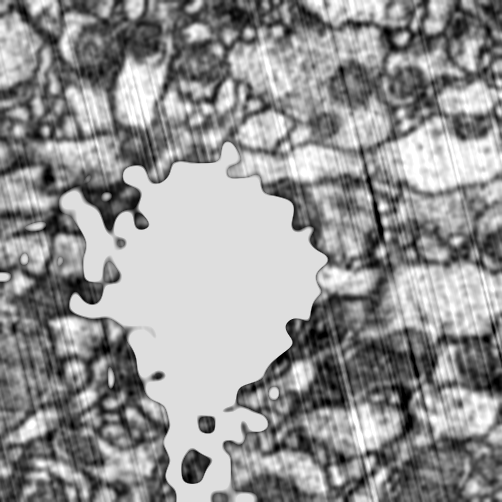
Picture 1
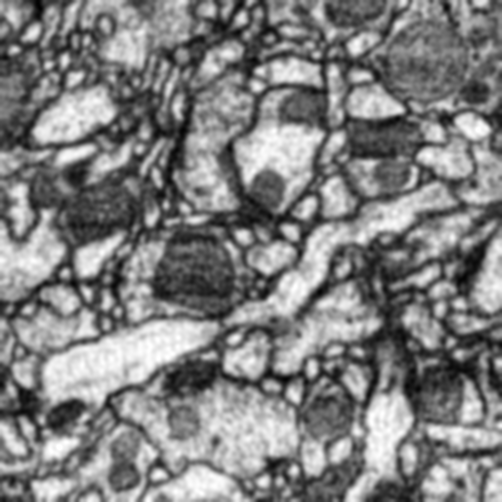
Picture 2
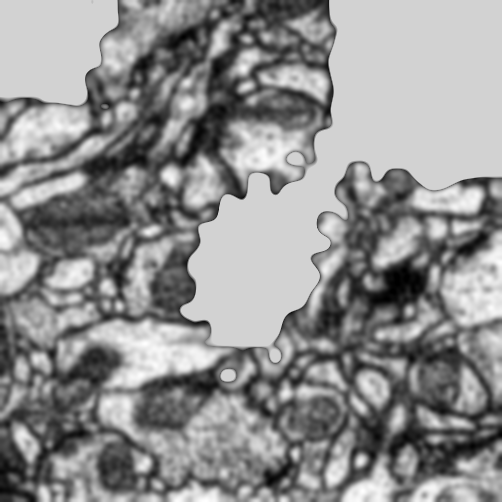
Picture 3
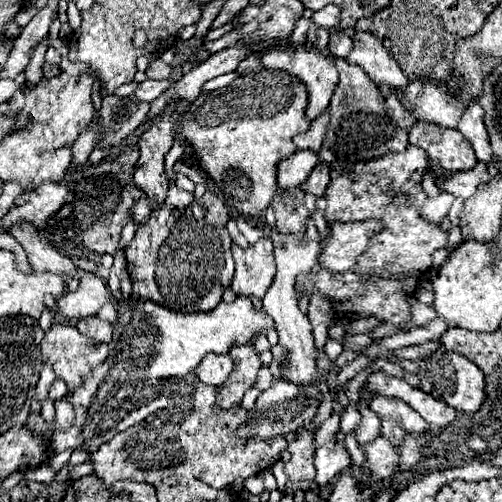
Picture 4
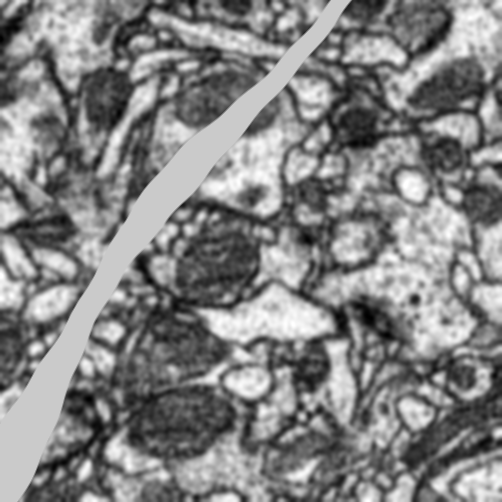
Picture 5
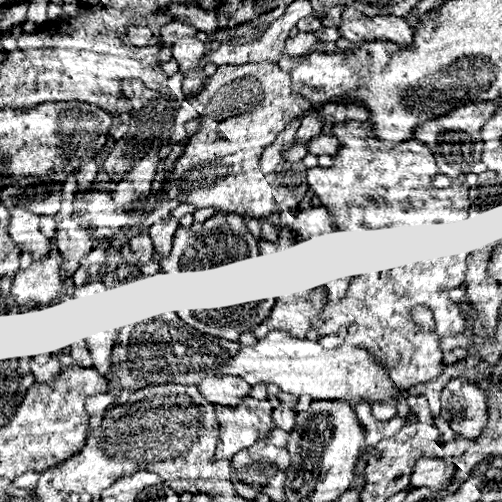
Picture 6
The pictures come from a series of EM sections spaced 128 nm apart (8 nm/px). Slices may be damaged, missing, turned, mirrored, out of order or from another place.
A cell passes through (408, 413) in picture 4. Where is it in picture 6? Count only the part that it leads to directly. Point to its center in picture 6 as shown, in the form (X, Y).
(439, 474)

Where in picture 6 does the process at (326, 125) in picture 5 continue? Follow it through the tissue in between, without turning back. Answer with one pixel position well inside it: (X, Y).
(310, 126)

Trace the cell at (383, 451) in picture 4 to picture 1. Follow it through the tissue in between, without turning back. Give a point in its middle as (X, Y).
(134, 7)

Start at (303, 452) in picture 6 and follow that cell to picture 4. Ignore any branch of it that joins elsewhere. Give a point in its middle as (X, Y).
(294, 359)

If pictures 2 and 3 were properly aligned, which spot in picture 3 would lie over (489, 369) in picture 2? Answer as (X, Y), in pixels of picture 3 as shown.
(488, 351)

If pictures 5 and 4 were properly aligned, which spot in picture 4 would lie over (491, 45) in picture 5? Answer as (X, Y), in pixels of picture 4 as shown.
(481, 68)

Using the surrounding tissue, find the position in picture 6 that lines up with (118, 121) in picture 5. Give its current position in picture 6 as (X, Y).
(165, 133)

